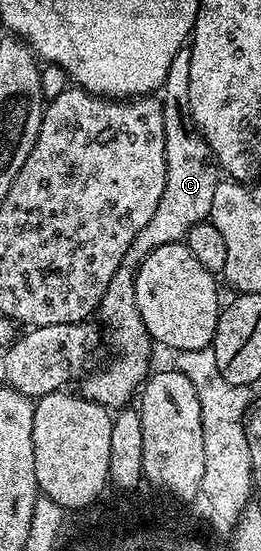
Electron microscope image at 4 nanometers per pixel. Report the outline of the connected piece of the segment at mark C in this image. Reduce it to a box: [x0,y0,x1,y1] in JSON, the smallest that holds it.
[78,48,218,412]

